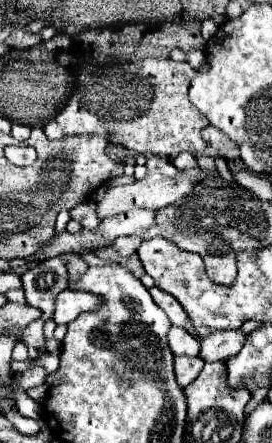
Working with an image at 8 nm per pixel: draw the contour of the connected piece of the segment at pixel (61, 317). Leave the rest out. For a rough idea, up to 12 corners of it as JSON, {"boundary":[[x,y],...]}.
{"boundary":[[65,290],[57,296],[53,320],[69,324],[95,310],[99,296]]}

